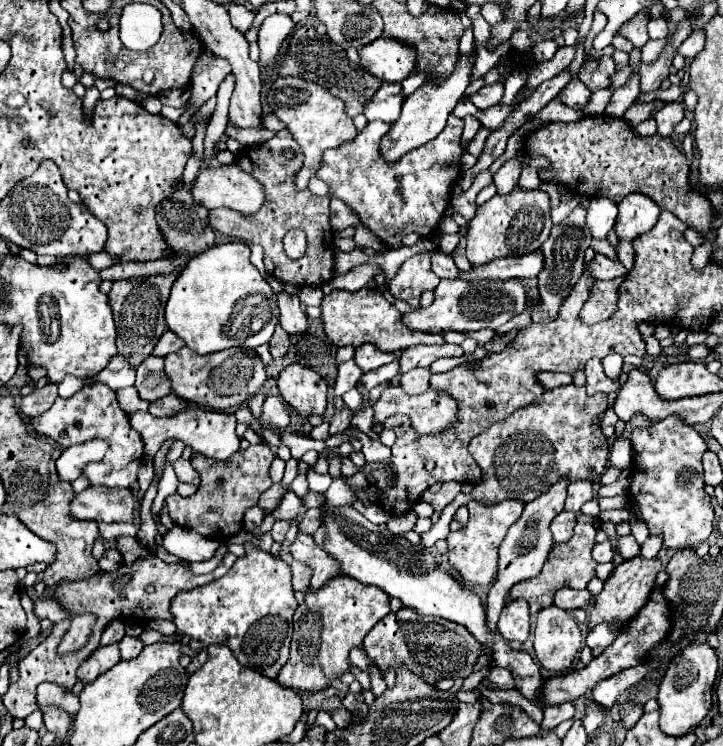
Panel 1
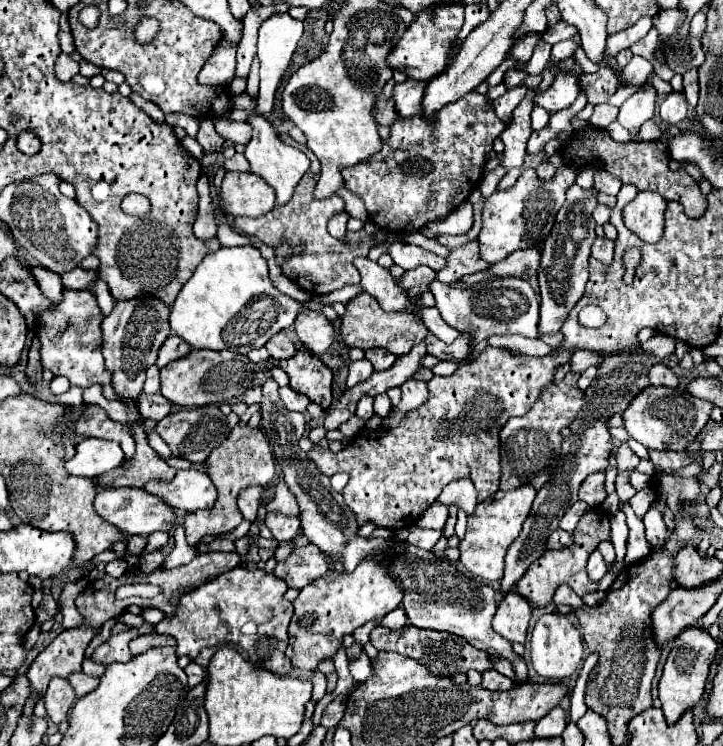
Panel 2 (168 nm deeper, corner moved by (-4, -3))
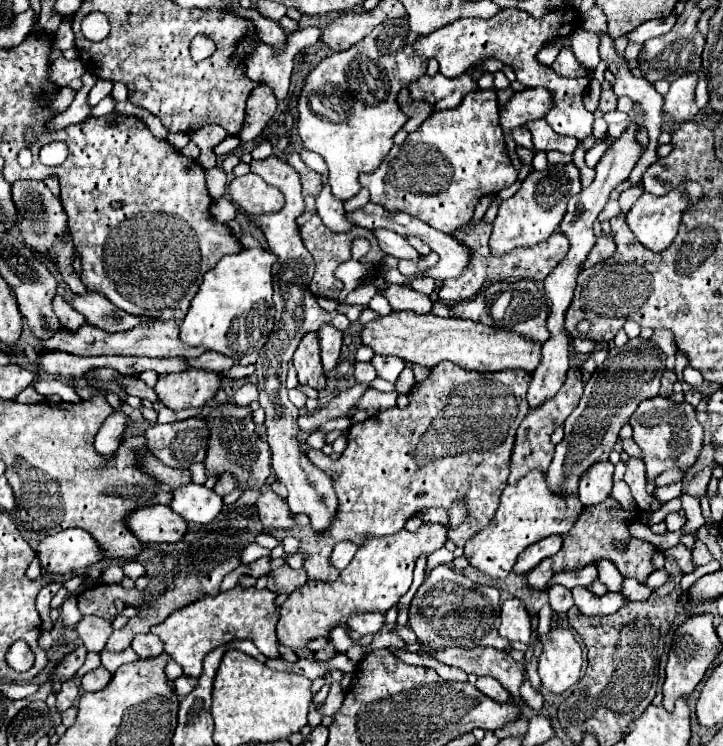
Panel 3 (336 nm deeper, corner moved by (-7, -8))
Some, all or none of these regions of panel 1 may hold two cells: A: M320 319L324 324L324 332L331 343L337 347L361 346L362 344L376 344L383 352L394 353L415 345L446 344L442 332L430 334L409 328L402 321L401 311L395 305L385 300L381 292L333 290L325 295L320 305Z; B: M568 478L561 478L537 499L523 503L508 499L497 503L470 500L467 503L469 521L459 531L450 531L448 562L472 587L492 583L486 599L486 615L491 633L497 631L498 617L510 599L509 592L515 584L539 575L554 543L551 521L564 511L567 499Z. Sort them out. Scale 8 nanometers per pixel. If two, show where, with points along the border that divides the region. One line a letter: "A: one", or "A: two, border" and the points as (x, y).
A: one
B: two, border (525, 503), (522, 511), (508, 528), (498, 547), (497, 571), (493, 583)

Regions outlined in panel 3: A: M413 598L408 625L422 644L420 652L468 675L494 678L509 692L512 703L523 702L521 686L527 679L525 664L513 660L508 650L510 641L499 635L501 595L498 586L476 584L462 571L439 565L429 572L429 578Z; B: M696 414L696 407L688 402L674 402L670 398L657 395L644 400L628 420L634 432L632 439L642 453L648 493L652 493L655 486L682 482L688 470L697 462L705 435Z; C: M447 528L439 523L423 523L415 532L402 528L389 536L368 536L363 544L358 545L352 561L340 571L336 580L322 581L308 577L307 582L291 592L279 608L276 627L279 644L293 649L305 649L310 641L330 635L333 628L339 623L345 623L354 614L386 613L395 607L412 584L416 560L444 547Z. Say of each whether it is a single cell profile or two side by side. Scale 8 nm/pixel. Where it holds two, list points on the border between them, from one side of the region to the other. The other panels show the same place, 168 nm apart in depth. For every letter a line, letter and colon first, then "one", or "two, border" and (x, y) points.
A: two, border (422, 647), (434, 649), (449, 646), (466, 648), (491, 646), (496, 649), (507, 650)
B: two, border (687, 471), (671, 467), (662, 471), (653, 480), (655, 485)
C: one

